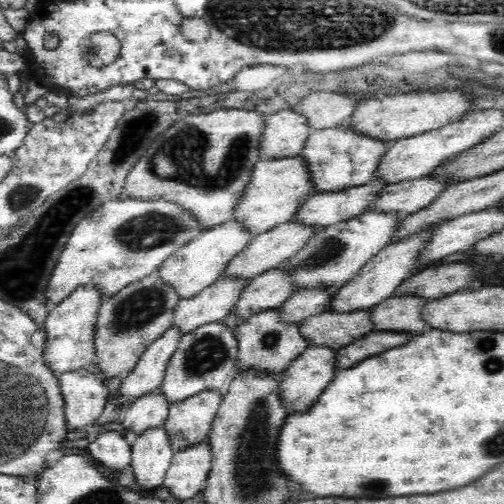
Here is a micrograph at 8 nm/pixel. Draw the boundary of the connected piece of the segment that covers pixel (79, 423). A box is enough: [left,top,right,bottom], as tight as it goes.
[57,368,108,431]

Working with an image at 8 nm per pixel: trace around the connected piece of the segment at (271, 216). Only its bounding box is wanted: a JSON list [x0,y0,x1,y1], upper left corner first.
[230,158,316,235]

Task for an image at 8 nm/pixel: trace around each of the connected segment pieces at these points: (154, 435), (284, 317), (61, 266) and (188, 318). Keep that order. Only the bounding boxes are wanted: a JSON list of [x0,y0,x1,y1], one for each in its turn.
[[124,426,174,494],[279,288,338,324],[43,198,201,306],[173,278,248,335]]

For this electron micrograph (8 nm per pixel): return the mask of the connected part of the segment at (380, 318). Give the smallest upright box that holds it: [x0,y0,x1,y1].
[369,295,431,336]

